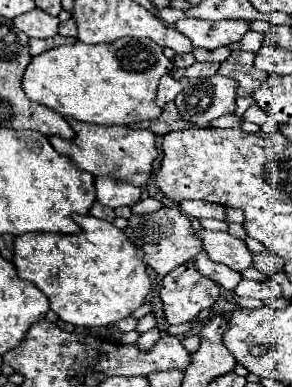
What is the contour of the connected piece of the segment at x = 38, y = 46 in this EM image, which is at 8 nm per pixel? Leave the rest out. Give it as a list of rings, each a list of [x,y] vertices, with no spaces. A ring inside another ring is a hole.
[[[54,36],[54,38],[44,38],[44,40],[34,40],[34,38],[28,40],[32,56],[38,56],[50,48],[56,48],[62,44],[74,44],[74,42],[76,42],[76,38],[64,38],[64,36]]]

